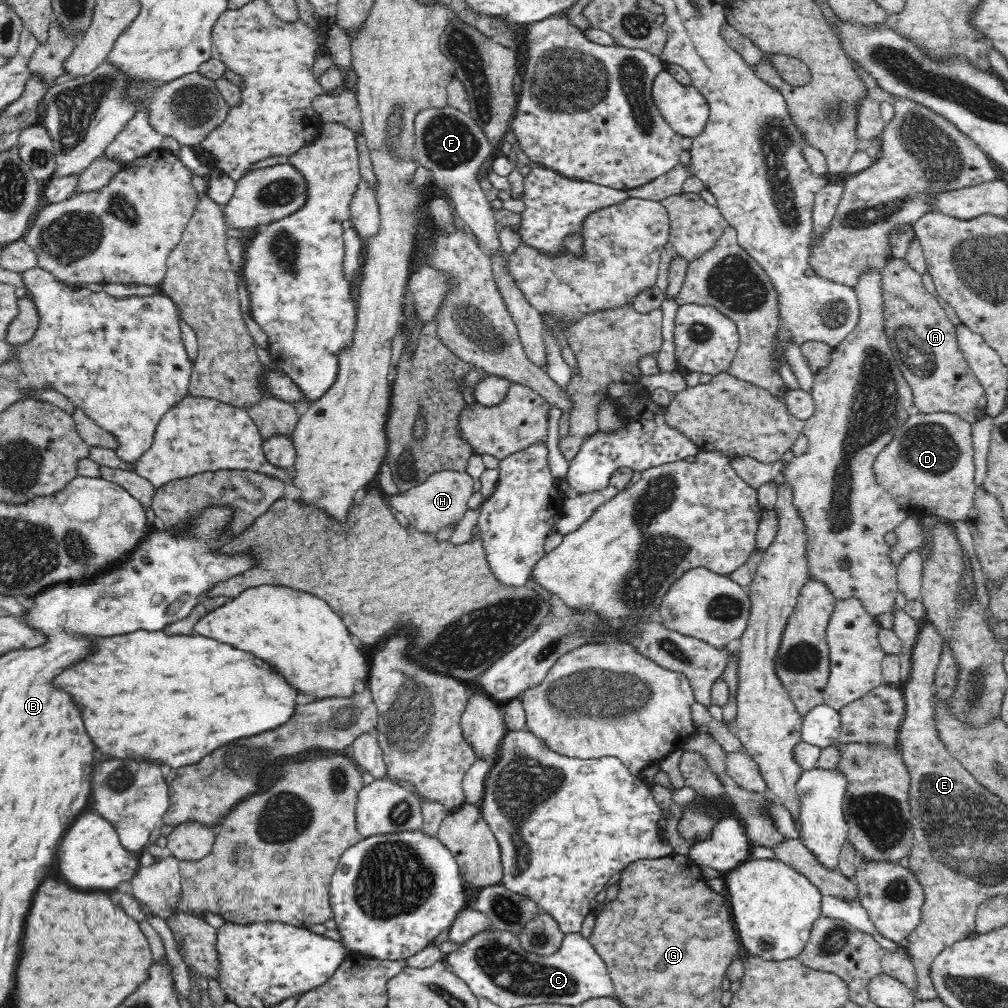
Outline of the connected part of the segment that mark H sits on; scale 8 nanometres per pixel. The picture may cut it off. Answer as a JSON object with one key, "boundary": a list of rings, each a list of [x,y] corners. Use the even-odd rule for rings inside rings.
{"boundary":[[[452,469],[433,472],[422,484],[412,487],[402,494],[385,495],[394,513],[404,512],[408,522],[420,531],[438,533],[446,526],[455,527],[464,518],[469,498],[473,494],[474,477],[468,471],[460,472]]]}

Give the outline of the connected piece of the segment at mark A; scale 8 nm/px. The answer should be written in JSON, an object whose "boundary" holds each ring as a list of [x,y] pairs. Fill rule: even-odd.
{"boundary":[[[892,257],[881,270],[880,291],[883,304],[883,329],[890,348],[896,355],[901,373],[911,386],[915,411],[932,413],[952,413],[969,423],[980,420],[987,414],[987,398],[984,387],[972,372],[966,355],[957,342],[958,327],[946,316],[937,300],[924,289],[921,274],[912,269],[904,258]]]}

